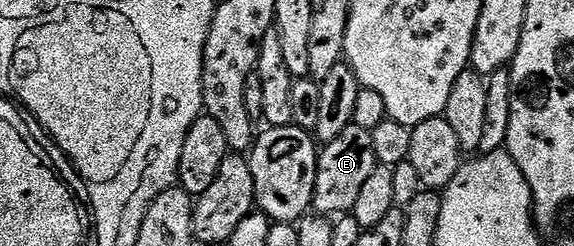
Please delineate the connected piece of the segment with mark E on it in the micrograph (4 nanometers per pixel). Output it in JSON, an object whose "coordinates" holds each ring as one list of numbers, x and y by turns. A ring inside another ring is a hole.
{"coordinates":[[349,124,339,138,324,145,317,157,317,173,313,187,312,211,318,216,336,218,342,214,352,213,355,202,367,178,379,167,373,149,373,133,370,129]]}

